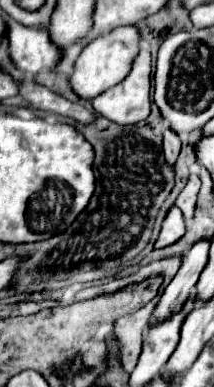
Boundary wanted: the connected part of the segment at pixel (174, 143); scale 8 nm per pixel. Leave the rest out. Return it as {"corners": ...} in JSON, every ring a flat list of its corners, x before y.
{"corners":[[165,131,163,133,163,153,165,153,165,161,169,167,175,165,177,157,179,157,179,151,181,151,181,141,177,135,173,135,173,131]]}

